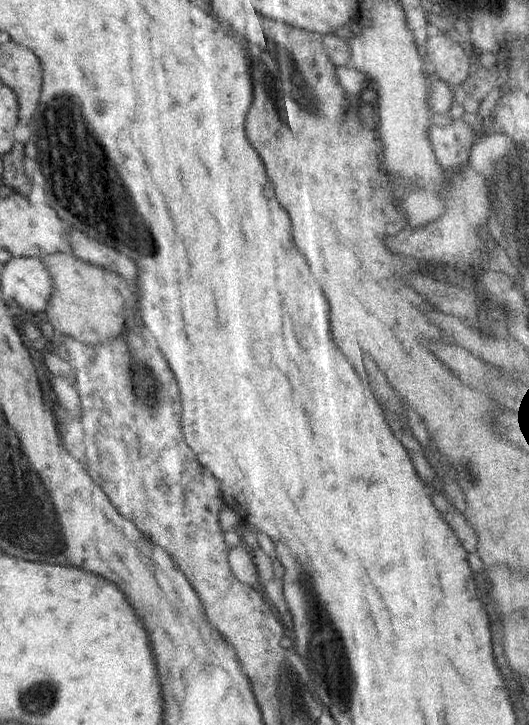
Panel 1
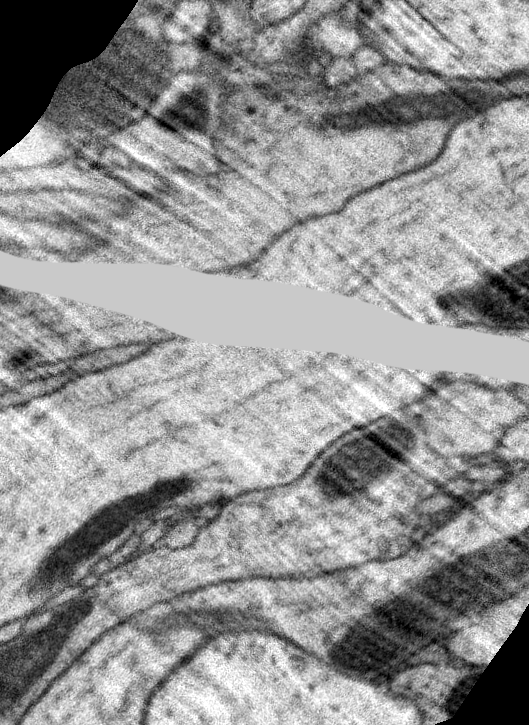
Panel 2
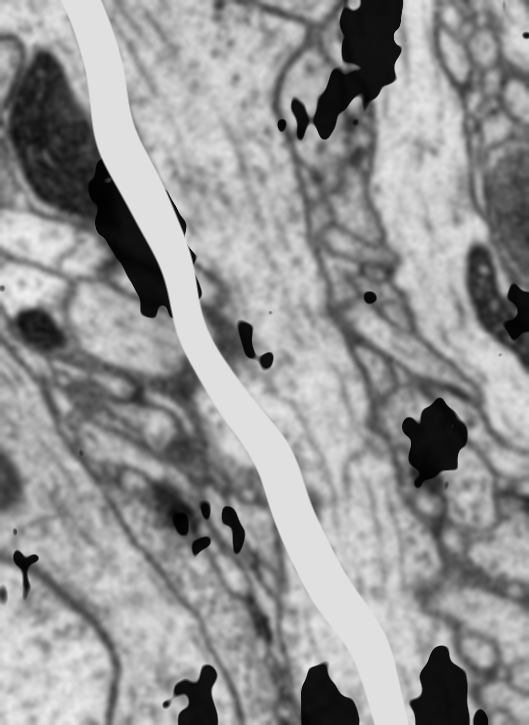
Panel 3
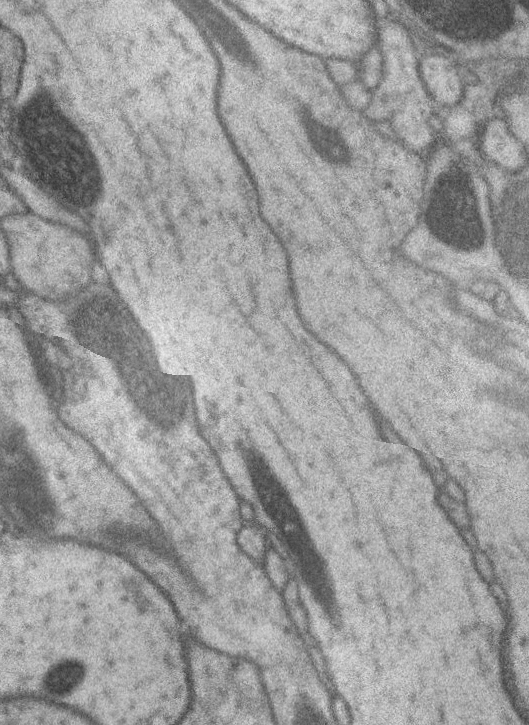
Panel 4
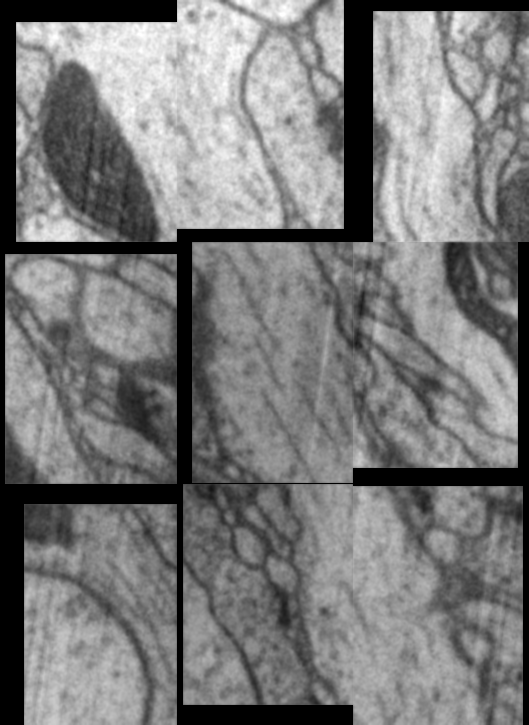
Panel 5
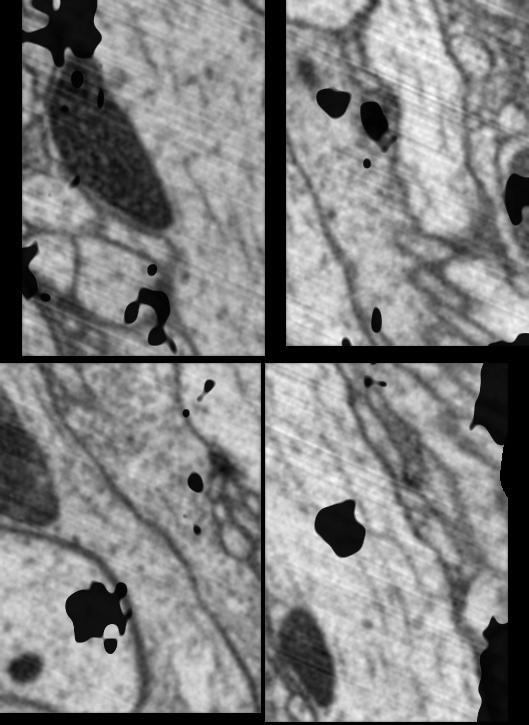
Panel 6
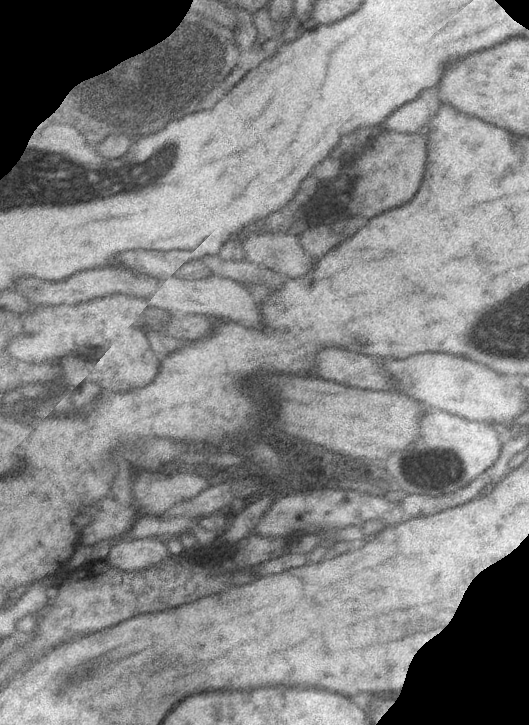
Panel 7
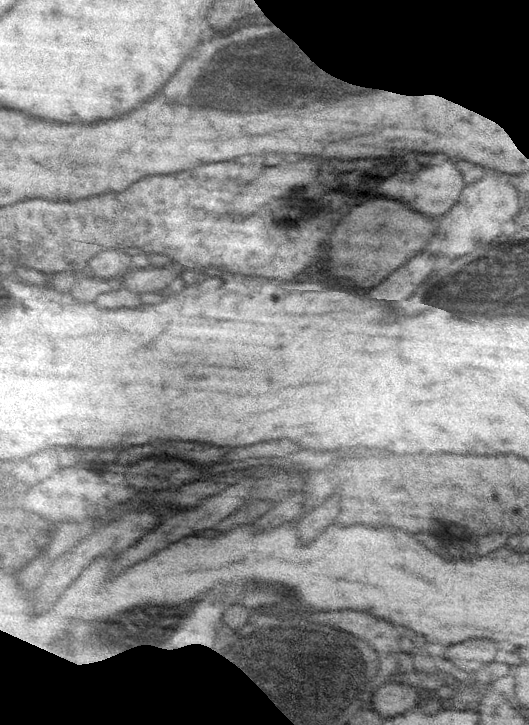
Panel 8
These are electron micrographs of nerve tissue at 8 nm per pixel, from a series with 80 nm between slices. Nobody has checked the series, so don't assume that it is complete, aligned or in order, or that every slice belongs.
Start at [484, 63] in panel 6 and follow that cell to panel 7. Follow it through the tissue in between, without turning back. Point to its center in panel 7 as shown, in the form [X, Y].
[330, 7]

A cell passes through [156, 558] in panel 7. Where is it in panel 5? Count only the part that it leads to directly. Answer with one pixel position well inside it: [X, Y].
[251, 547]

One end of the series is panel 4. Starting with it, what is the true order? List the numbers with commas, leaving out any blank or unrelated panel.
4, 2, 1, 6, 8, 5, 3, 7

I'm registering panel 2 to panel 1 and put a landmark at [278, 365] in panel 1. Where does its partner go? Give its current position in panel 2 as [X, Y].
[259, 371]

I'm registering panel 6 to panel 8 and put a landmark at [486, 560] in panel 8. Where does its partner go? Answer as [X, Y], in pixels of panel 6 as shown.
[378, 76]

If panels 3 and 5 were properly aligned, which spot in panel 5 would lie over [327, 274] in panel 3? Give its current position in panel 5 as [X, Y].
[326, 280]

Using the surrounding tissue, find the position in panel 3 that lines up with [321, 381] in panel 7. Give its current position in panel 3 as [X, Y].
[218, 319]

